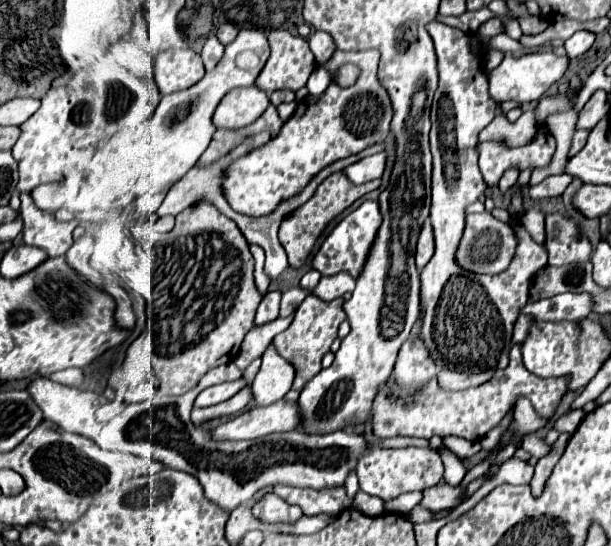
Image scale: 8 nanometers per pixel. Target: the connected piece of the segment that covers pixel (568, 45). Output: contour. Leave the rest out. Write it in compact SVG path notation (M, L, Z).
M578 31L574 33L570 39L564 41L564 49L568 57L578 57L582 53L586 53L594 43L594 33L590 31Z

